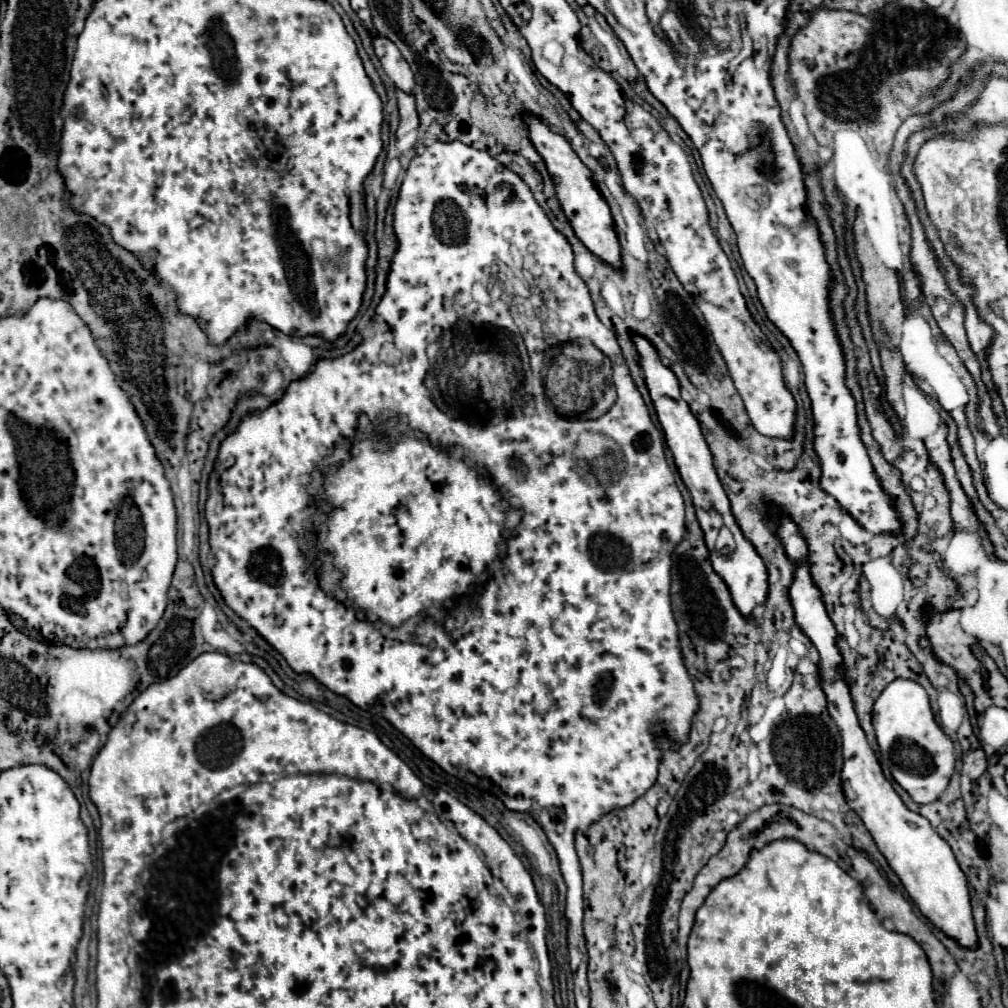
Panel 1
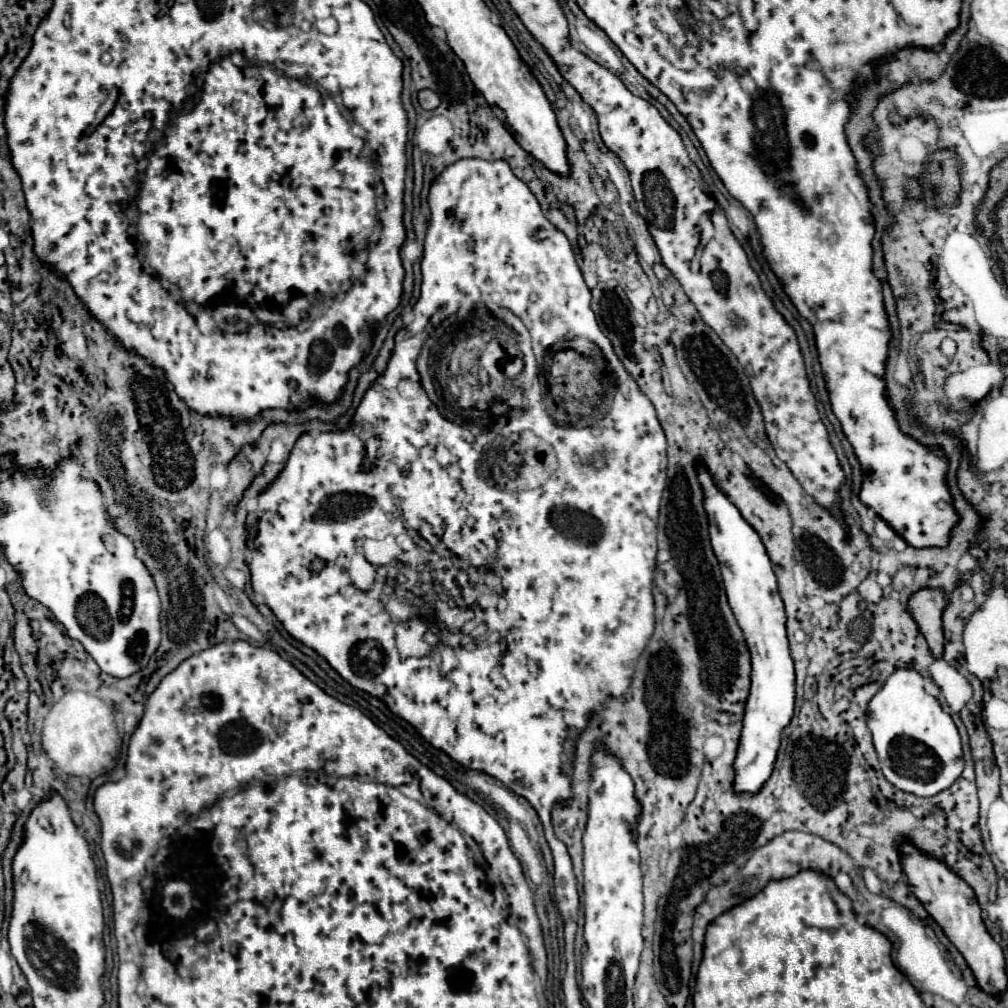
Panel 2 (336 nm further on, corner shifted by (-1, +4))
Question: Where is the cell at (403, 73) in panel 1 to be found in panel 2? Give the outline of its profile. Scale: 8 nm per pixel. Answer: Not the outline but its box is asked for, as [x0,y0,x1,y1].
[419,89,439,111]

